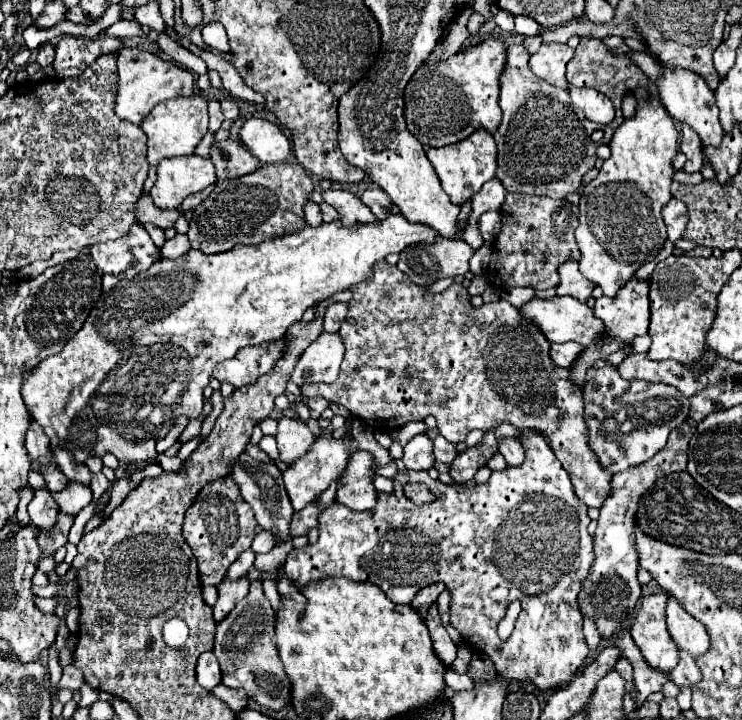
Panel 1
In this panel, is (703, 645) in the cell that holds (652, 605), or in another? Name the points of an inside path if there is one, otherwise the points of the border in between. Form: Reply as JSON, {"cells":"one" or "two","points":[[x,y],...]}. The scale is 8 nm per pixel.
{"cells":"two","points":[[668,595],[666,605],[666,625],[670,637],[672,638],[672,641],[674,641],[674,645],[678,649]]}

